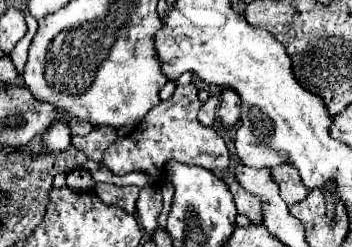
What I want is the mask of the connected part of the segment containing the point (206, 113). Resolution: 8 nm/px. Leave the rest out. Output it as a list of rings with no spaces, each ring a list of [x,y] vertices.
[[[210,97],[210,99],[202,105],[202,109],[200,109],[200,113],[198,113],[198,119],[200,119],[206,127],[212,127],[212,125],[216,123],[216,111],[218,111],[218,101],[216,101],[214,97]]]

